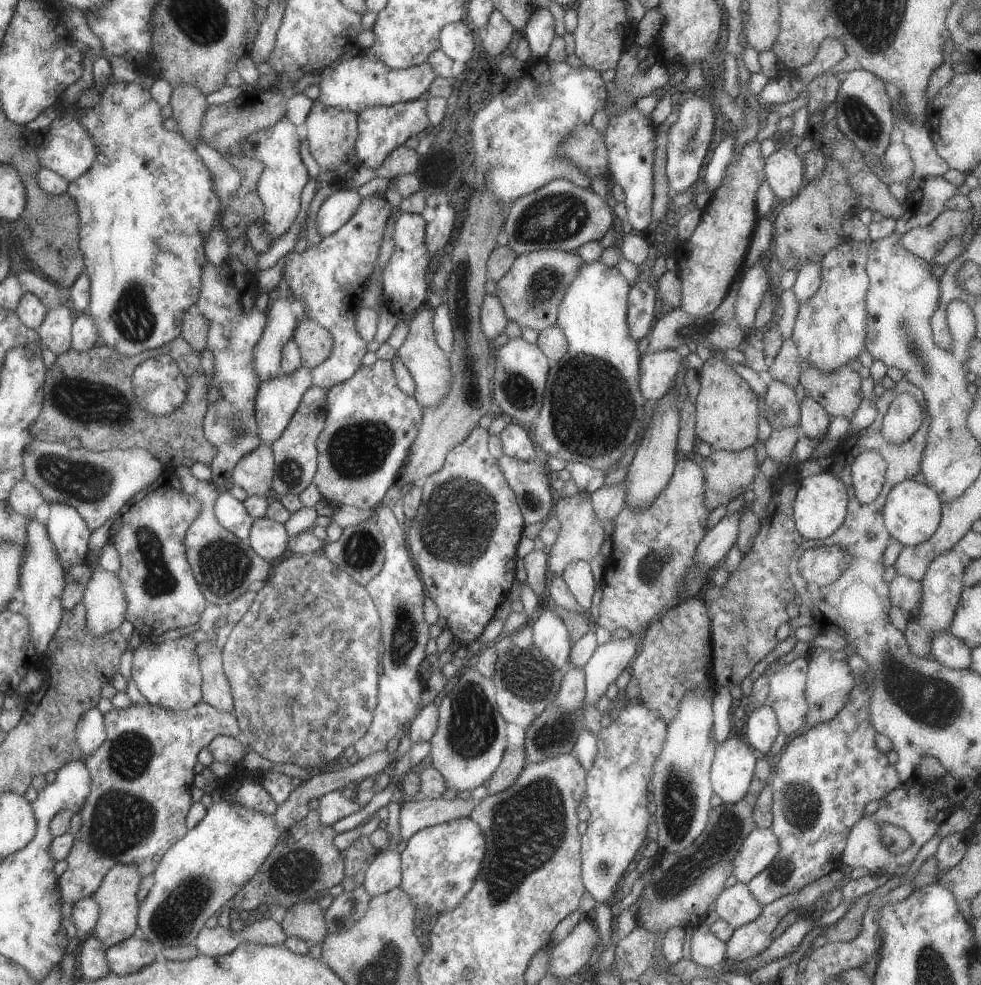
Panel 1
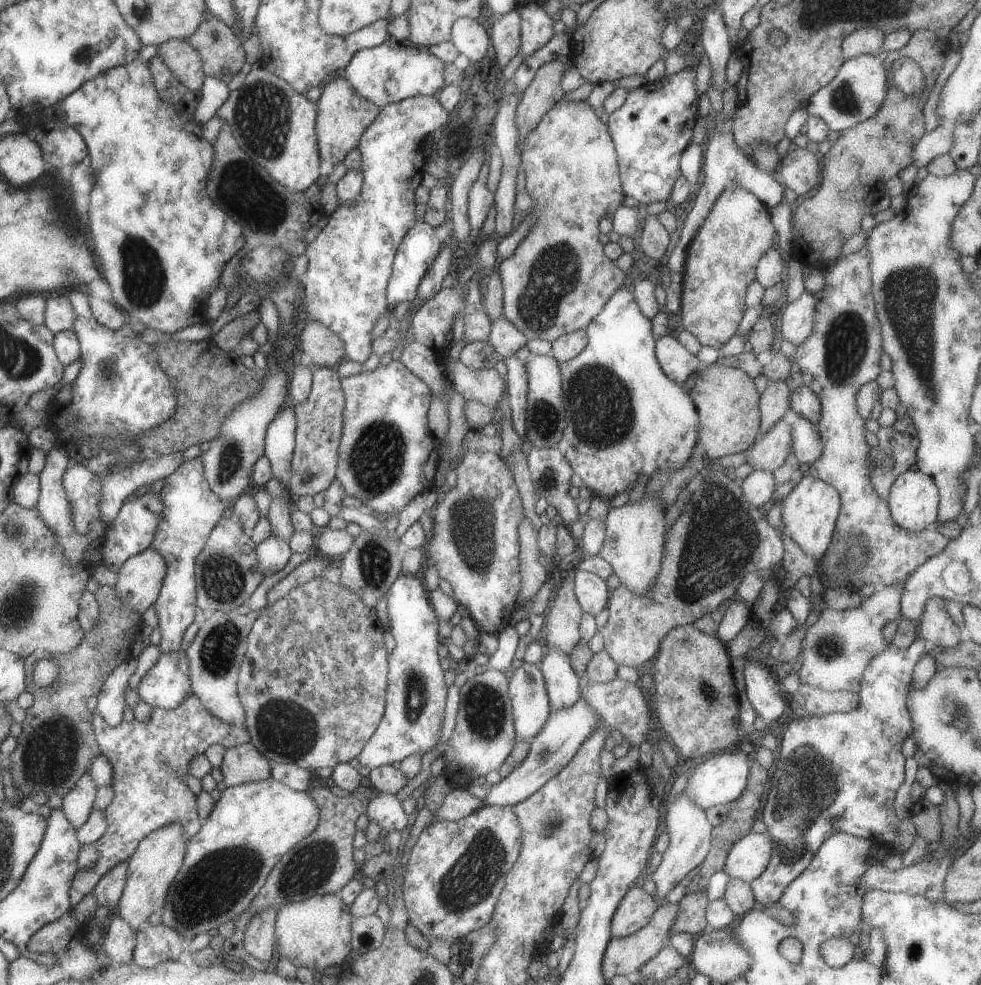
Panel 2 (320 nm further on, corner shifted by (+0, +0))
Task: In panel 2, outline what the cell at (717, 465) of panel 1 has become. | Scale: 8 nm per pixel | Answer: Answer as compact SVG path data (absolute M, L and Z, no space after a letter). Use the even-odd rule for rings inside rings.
M777 421L764 435L759 436L744 454L752 470L773 472L792 452L790 426Z

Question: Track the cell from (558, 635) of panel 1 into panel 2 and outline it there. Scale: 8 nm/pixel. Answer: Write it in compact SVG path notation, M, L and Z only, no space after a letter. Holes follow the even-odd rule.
M547 649L540 662L550 710L572 707L580 698L582 682L573 672L570 660L558 650Z

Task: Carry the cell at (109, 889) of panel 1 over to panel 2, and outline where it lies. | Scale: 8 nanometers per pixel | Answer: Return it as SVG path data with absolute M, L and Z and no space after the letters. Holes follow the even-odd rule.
M170 822L168 825L160 826L157 830L151 831L135 847L130 861L127 865L126 881L120 899L117 903L117 914L132 928L137 930L140 922L143 922L152 912L160 912L169 890L169 885L173 882L179 867L182 865L185 856L188 838L184 833L180 822Z

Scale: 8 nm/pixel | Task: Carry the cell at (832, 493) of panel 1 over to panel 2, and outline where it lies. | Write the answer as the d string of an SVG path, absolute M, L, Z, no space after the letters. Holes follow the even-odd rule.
M806 473L777 508L785 534L789 535L806 555L818 561L831 542L840 506L838 492L832 486Z

